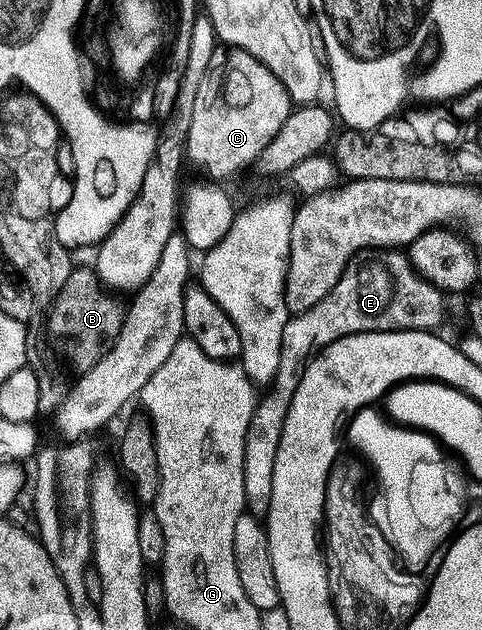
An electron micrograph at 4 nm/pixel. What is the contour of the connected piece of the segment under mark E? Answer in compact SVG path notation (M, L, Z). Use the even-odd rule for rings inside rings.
M371 250L360 255L343 273L333 290L317 306L292 315L283 328L281 364L275 383L270 385L267 397L262 397L255 409L255 416L247 431L245 442L245 494L252 516L266 517L271 508L273 474L277 470L277 454L281 450L281 438L287 415L297 386L303 377L303 369L319 353L350 336L370 332L435 332L447 316L444 293L434 284L423 279L414 264L399 250ZM255 479L263 480L263 492L255 485Z

